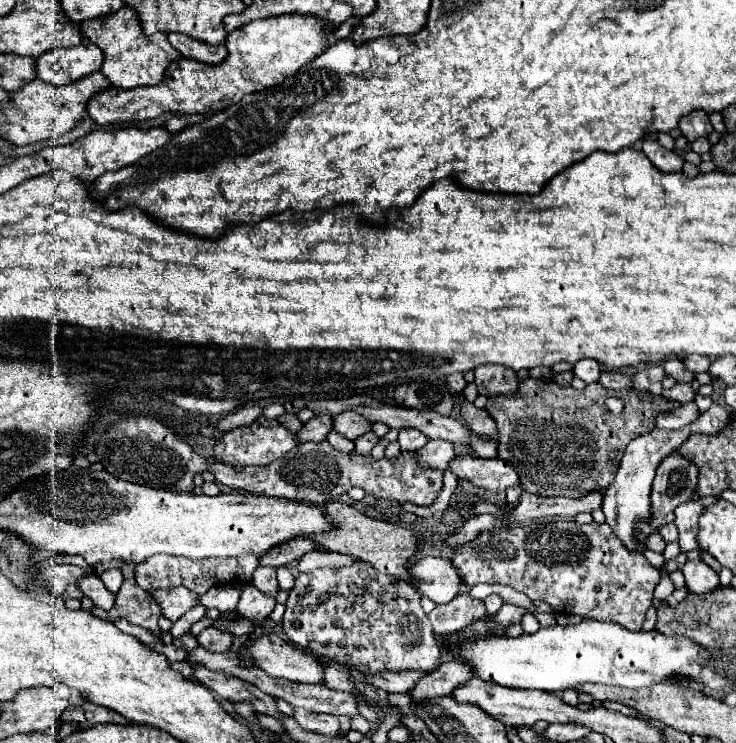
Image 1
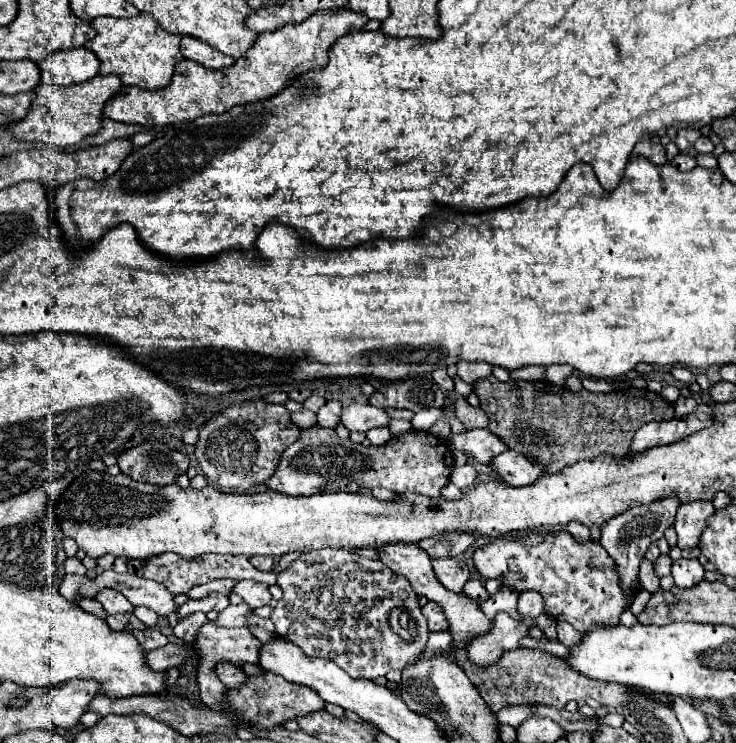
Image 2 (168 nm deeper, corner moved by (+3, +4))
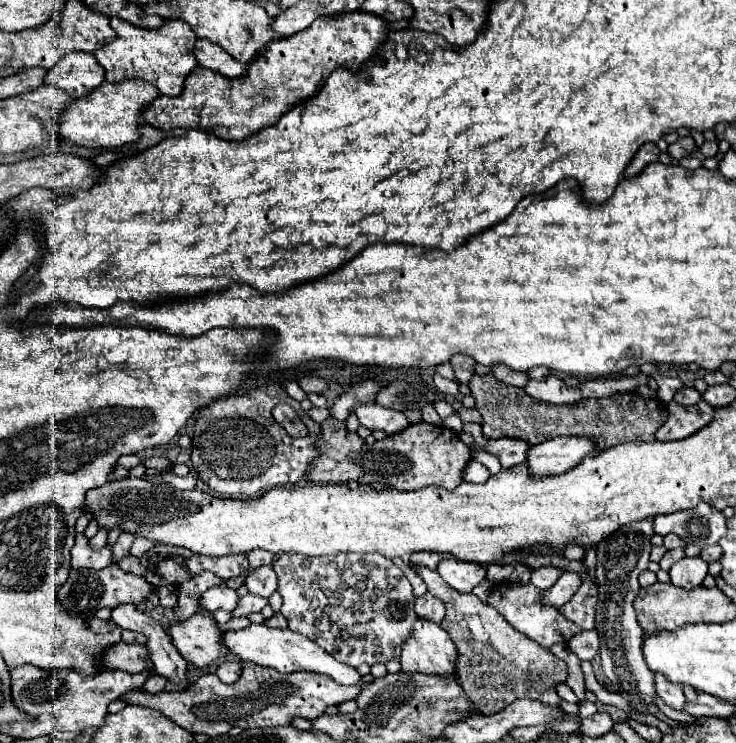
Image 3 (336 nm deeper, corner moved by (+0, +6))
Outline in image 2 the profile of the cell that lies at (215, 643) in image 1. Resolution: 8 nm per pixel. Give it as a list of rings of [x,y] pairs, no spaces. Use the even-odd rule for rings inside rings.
[[[238,604],[238,606],[228,606],[226,610],[222,610],[220,614],[218,614],[218,620],[216,620],[216,624],[220,624],[220,626],[248,626],[248,620],[246,620],[246,616],[250,614],[250,606],[248,604]]]

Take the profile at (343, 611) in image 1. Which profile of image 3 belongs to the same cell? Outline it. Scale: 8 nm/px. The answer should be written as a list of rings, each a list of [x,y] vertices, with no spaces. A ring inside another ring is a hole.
[[[353,552],[325,558],[281,554],[273,568],[279,580],[277,592],[283,596],[281,614],[289,630],[305,634],[333,658],[355,668],[401,658],[401,646],[413,634],[413,622],[419,616],[413,610],[415,596],[409,580],[389,558]]]

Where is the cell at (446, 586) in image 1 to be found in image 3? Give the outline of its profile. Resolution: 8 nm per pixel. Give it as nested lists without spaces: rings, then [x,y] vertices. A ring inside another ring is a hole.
[[[443,558],[437,564],[437,572],[457,592],[471,592],[485,578],[485,568],[481,564],[461,562],[457,558]]]

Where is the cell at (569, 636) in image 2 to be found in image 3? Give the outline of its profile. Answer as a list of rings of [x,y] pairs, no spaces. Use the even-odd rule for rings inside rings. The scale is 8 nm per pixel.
[[[581,630],[575,634],[567,646],[581,658],[581,660],[593,660],[593,656],[599,652],[599,636],[595,630]]]

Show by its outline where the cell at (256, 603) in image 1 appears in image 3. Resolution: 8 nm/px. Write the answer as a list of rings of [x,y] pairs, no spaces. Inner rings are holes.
[[[261,566],[257,570],[253,570],[247,580],[245,580],[245,586],[251,594],[257,594],[257,596],[263,596],[263,598],[269,598],[273,592],[275,592],[275,586],[277,586],[277,576],[273,572],[273,566]]]

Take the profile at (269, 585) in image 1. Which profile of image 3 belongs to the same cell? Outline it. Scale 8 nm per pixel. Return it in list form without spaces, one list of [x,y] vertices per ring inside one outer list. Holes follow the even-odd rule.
[[[253,550],[247,554],[247,558],[249,558],[249,568],[255,570],[255,568],[261,568],[263,564],[271,564],[275,556],[271,552],[265,552],[265,550]]]

